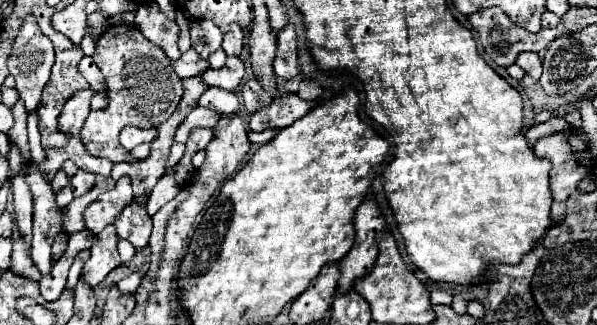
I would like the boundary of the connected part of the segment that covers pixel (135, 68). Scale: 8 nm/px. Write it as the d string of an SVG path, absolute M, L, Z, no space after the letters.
M110 26L100 36L100 40L96 42L96 50L94 50L92 58L98 64L98 68L102 70L102 74L106 76L108 106L104 110L98 110L98 112L92 110L90 112L84 128L80 130L80 138L82 138L82 142L84 142L84 146L90 154L98 152L98 156L102 156L106 160L114 160L114 162L126 162L126 160L134 162L134 158L118 142L120 130L126 128L126 126L149 129L152 126L158 126L164 120L168 120L170 114L176 110L180 98L182 98L182 80L174 74L174 70L170 70L170 62L164 56L164 52L160 48L156 48L156 44L146 40L144 34L138 32L136 26Z

